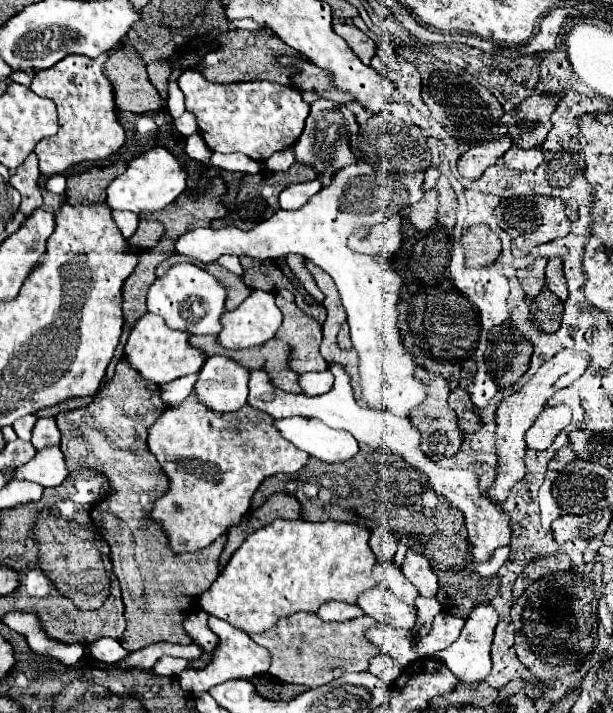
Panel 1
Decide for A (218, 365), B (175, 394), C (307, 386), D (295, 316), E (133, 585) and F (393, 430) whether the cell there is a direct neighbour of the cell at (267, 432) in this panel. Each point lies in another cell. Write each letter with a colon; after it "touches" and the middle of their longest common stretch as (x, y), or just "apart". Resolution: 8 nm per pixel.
A: touches (213, 411)
B: touches (181, 403)
C: apart
D: apart
E: touches (163, 493)
F: touches (261, 410)

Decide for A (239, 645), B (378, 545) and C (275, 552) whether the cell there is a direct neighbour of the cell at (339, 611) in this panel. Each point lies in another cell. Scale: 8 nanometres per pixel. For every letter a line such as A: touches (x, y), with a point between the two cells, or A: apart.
A: apart
B: apart
C: touches (336, 600)

